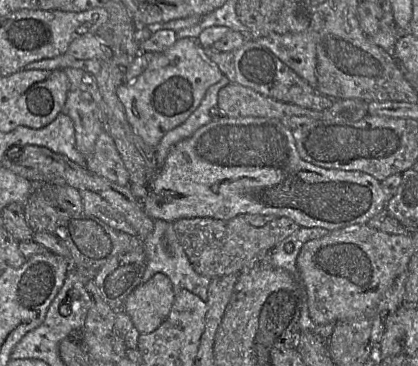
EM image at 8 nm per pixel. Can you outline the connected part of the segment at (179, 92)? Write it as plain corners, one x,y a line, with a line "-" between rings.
185,38
163,52
147,54
146,70
133,82
117,89
126,117
133,130
145,143
156,148
162,137
181,125
197,110
208,90
224,74
209,62
197,40

